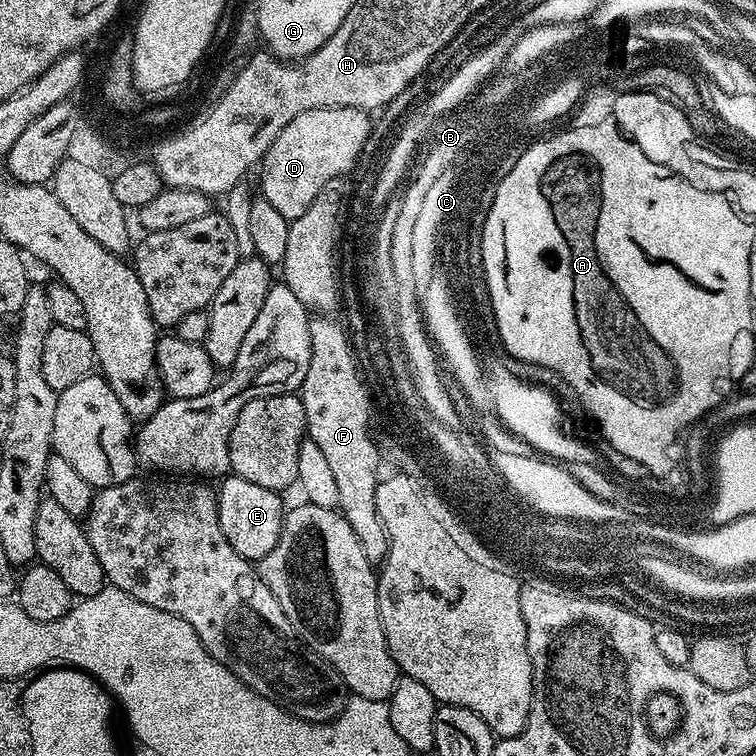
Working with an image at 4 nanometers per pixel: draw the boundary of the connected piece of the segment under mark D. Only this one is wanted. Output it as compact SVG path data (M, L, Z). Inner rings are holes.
M319 108L298 114L294 122L280 131L264 155L259 190L262 196L289 222L306 214L306 206L318 198L326 182L352 172L355 147L363 128L362 117L352 108Z

